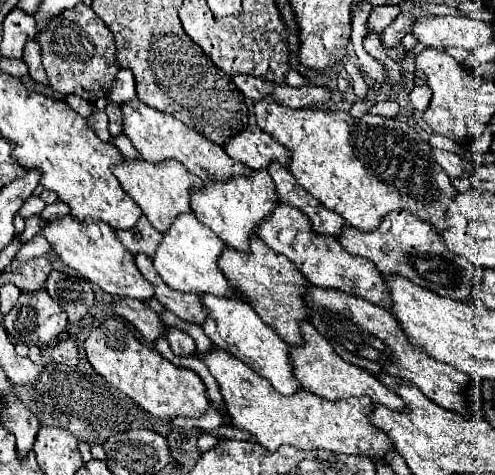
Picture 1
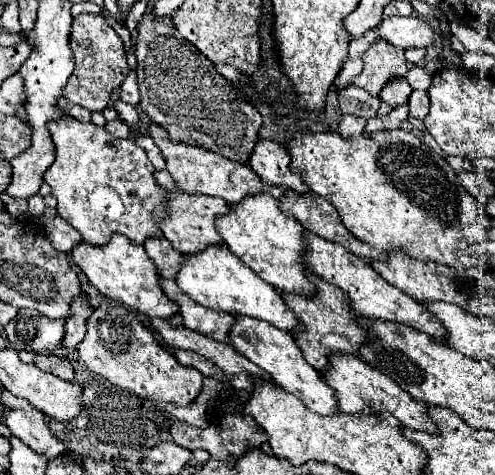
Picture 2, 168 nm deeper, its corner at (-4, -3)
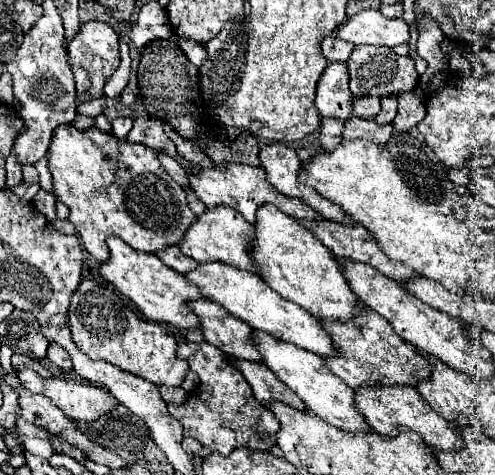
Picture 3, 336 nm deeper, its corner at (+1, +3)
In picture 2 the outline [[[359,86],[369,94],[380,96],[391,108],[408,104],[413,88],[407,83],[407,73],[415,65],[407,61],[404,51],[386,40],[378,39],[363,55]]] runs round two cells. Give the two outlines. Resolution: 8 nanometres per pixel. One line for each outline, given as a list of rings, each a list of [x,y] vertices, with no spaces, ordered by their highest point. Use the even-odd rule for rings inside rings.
[[[378,39],[363,55],[363,68],[359,73],[359,86],[369,94],[378,96],[390,80],[404,78],[415,65],[407,61],[404,51],[394,48],[386,40]]]
[[[404,77],[390,80],[390,82],[381,89],[379,96],[381,101],[387,102],[391,108],[397,108],[397,106],[408,104],[411,92],[413,92],[413,88],[407,83],[406,77]]]

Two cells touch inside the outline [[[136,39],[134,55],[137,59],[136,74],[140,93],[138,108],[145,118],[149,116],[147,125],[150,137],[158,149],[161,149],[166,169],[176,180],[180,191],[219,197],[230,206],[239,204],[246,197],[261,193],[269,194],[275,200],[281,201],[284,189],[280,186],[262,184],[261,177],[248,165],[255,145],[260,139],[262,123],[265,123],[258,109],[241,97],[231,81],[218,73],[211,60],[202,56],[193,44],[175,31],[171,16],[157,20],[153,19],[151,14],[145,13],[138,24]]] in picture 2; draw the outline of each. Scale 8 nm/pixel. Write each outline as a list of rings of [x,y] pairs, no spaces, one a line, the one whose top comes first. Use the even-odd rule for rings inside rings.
[[[145,13],[138,24],[136,39],[134,55],[137,59],[136,74],[140,93],[138,108],[145,118],[149,116],[149,122],[160,125],[172,141],[204,148],[233,162],[248,165],[260,139],[262,123],[265,123],[258,109],[241,97],[231,81],[218,73],[211,60],[202,56],[193,44],[175,31],[171,16],[157,20],[153,19],[151,14]]]
[[[147,122],[147,125],[150,137],[155,141],[158,149],[161,149],[161,155],[165,157],[166,169],[176,180],[180,191],[219,197],[230,206],[239,204],[246,197],[261,193],[269,194],[277,201],[282,200],[284,189],[280,186],[262,184],[261,177],[249,165],[233,162],[233,160],[228,160],[224,156],[204,148],[172,141],[160,125],[152,122]]]

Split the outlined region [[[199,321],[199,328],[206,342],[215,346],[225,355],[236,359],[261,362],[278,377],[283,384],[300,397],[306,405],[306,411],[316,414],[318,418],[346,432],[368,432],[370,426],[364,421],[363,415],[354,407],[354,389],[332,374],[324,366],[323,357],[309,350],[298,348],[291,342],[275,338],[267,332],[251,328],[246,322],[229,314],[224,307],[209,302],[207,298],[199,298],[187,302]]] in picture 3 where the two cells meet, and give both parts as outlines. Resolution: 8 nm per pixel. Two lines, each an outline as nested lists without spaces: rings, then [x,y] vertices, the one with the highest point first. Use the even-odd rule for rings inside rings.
[[[204,297],[188,301],[187,308],[196,314],[206,342],[226,356],[261,362],[262,357],[251,342],[253,328],[246,322]]]
[[[252,329],[251,342],[262,357],[261,363],[271,370],[283,384],[300,397],[306,405],[306,411],[316,414],[318,418],[346,432],[368,432],[370,426],[364,421],[363,415],[354,407],[354,389],[332,374],[324,366],[323,357],[309,350],[298,348],[291,342],[275,338],[262,330]]]

